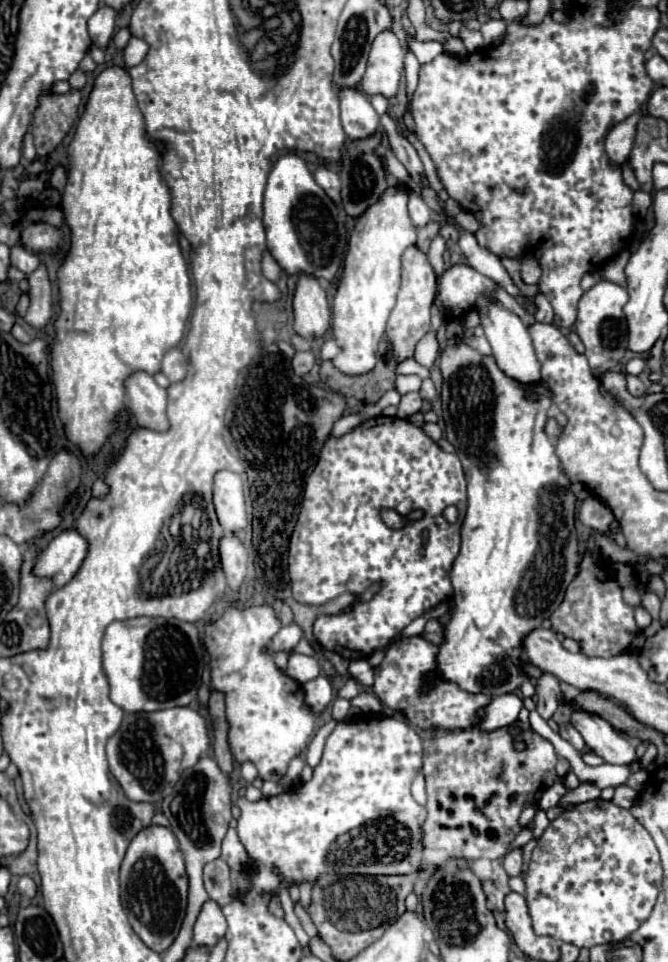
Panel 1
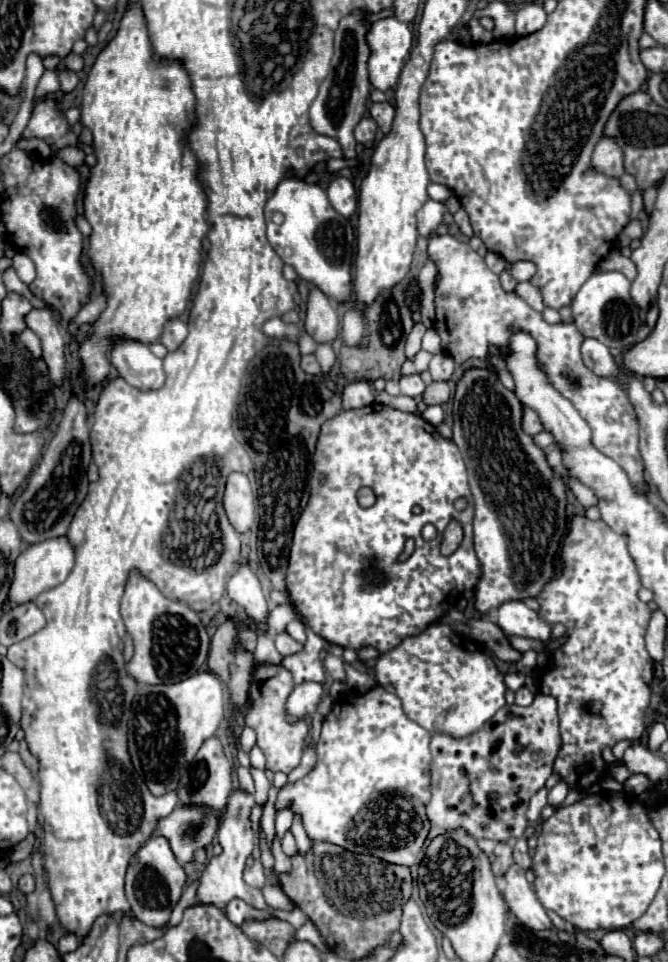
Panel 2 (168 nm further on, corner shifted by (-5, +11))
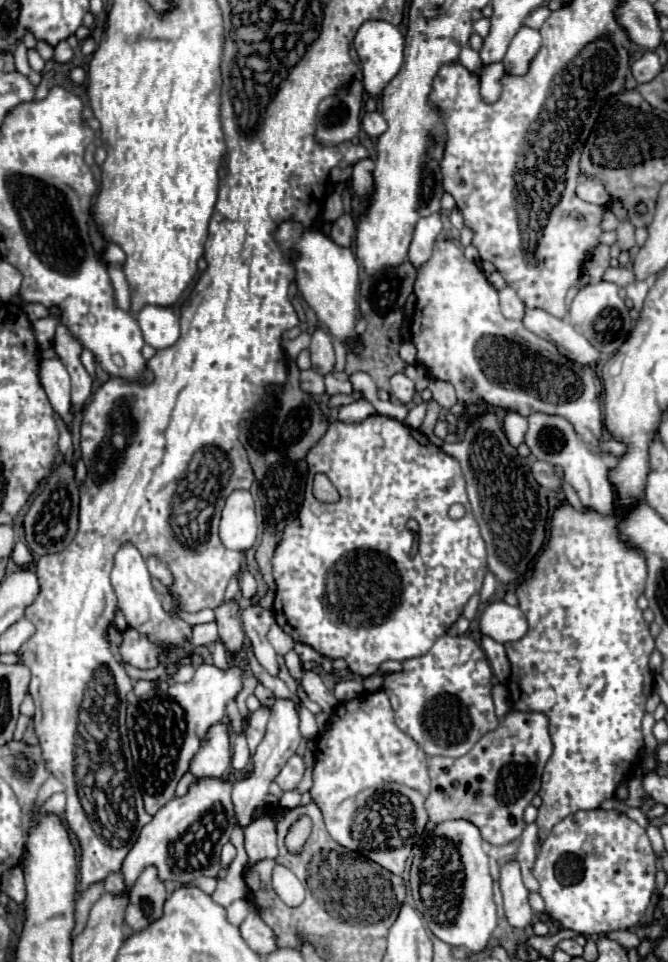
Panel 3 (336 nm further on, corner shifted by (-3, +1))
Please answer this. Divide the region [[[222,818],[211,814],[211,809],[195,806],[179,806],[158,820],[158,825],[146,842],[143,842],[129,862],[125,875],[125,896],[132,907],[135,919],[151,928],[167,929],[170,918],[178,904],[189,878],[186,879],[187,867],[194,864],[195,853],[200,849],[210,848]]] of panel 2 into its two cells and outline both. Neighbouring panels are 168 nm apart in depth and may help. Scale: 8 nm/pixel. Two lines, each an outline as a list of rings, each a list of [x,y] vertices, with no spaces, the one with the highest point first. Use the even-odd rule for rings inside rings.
[[[177,805],[169,816],[158,820],[158,825],[156,825],[153,835],[164,836],[169,841],[177,860],[188,867],[188,862],[190,862],[190,865],[194,864],[195,853],[200,848],[207,850],[210,848],[211,843],[216,838],[221,819],[214,817],[209,808]]]
[[[153,835],[143,842],[130,860],[125,875],[125,896],[135,919],[151,928],[167,929],[173,908],[187,888],[189,878],[186,879],[184,870],[187,870],[187,866],[177,860],[164,836]]]

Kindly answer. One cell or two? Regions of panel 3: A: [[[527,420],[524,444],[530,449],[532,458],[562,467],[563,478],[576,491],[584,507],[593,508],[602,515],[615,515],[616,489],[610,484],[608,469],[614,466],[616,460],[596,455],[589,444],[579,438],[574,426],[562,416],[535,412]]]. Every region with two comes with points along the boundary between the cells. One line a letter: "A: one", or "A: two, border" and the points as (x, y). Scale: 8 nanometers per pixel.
A: one

